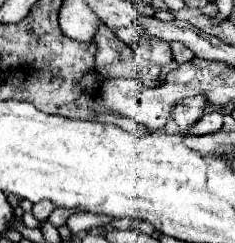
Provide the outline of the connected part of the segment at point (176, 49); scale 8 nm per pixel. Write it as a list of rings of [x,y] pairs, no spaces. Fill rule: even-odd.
[[[171,43],[171,51],[173,51],[173,59],[175,59],[179,65],[183,65],[185,61],[191,61],[191,59],[195,57],[193,51],[185,49],[183,43]]]

